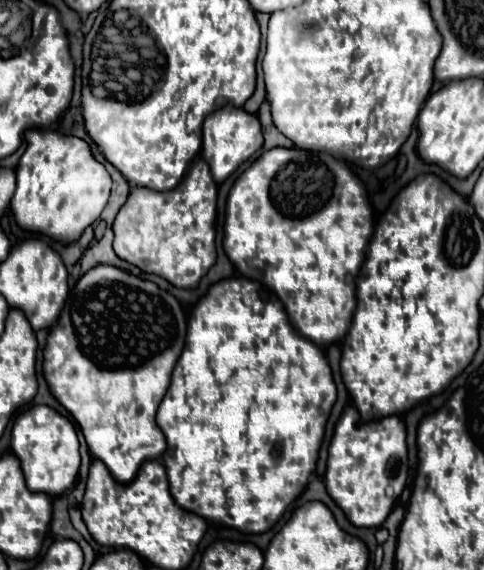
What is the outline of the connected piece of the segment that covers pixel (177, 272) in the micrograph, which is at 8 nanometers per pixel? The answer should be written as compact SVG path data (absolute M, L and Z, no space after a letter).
M196 161L182 183L168 193L174 193L174 197L166 197L146 187L132 189L126 205L122 205L114 221L114 251L120 259L136 265L144 273L164 277L174 287L194 289L206 271L216 263L214 219L218 189L210 177L206 161Z

